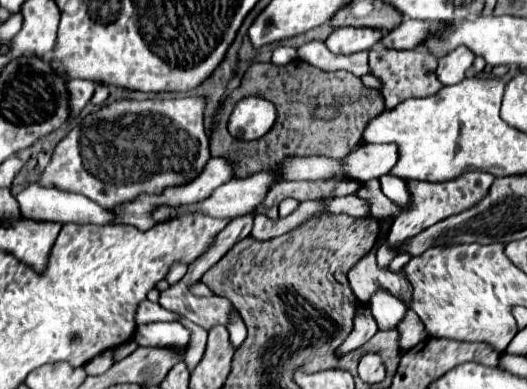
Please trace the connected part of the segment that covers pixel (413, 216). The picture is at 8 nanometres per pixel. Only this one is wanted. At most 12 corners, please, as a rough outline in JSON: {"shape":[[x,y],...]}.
{"shape":[[465,172],[447,182],[411,182],[415,210],[399,214],[399,244],[485,197],[494,176]]}

